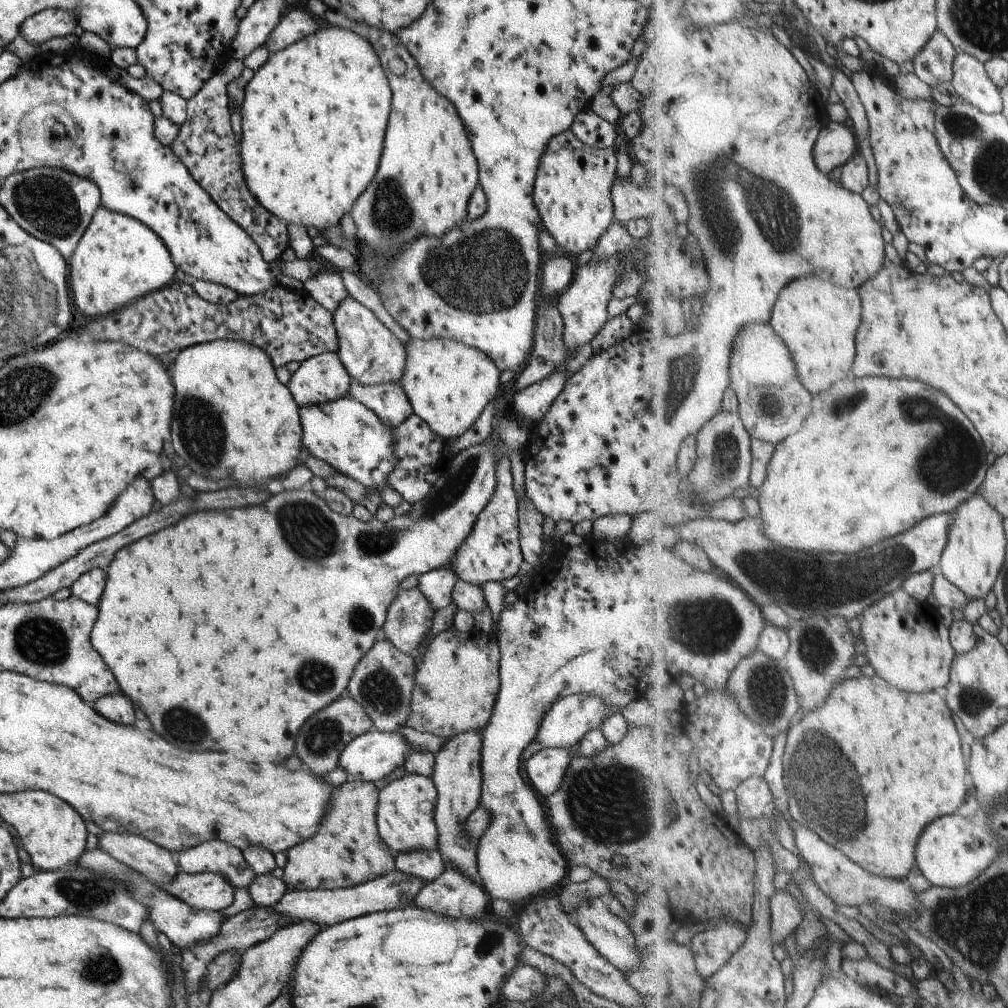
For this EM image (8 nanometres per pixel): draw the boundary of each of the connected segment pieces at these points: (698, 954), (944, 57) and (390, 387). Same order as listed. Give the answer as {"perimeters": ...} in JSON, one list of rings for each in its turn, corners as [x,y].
{"perimeters":[[[[732,922],[721,924],[720,926],[714,923],[706,931],[693,935],[689,947],[691,948],[691,952],[693,952],[695,966],[697,966],[701,976],[707,980],[711,976],[714,976],[725,964],[728,964],[736,952],[745,946],[746,933],[739,928],[737,922]]],[[[939,29],[923,52],[917,54],[914,70],[917,76],[931,87],[952,82],[957,54],[951,40]]],[[[350,380],[347,395],[373,410],[375,416],[391,429],[395,429],[412,414],[400,384],[369,385]]]]}

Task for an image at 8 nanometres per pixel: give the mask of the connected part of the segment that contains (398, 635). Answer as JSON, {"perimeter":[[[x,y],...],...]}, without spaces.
{"perimeter":[[[419,588],[399,589],[386,609],[385,640],[399,652],[413,655],[431,629],[433,614],[433,606]]]}

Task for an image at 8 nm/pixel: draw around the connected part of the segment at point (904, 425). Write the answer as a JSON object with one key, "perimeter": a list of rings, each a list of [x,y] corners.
{"perimeter":[[[851,374],[849,378],[837,382],[827,390],[821,390],[814,394],[812,410],[805,420],[801,431],[791,434],[787,440],[775,445],[773,456],[767,466],[767,478],[763,486],[758,488],[756,498],[759,508],[759,518],[763,520],[763,532],[765,536],[779,544],[782,548],[789,548],[795,552],[809,554],[847,554],[855,555],[867,548],[883,542],[889,538],[909,532],[925,520],[937,514],[954,513],[963,502],[973,498],[980,492],[985,474],[989,470],[987,453],[982,436],[979,435],[973,422],[959,409],[959,406],[941,390],[935,390],[931,386],[911,379],[893,378],[858,378]]]}

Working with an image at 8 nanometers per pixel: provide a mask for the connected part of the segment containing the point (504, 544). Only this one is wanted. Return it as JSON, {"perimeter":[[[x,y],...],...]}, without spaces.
{"perimeter":[[[499,454],[495,468],[497,468],[497,486],[493,490],[493,496],[475,518],[469,534],[457,546],[451,566],[448,567],[456,578],[477,587],[485,582],[500,583],[501,580],[510,579],[525,568],[519,548],[517,500],[512,487],[508,456]]]}

